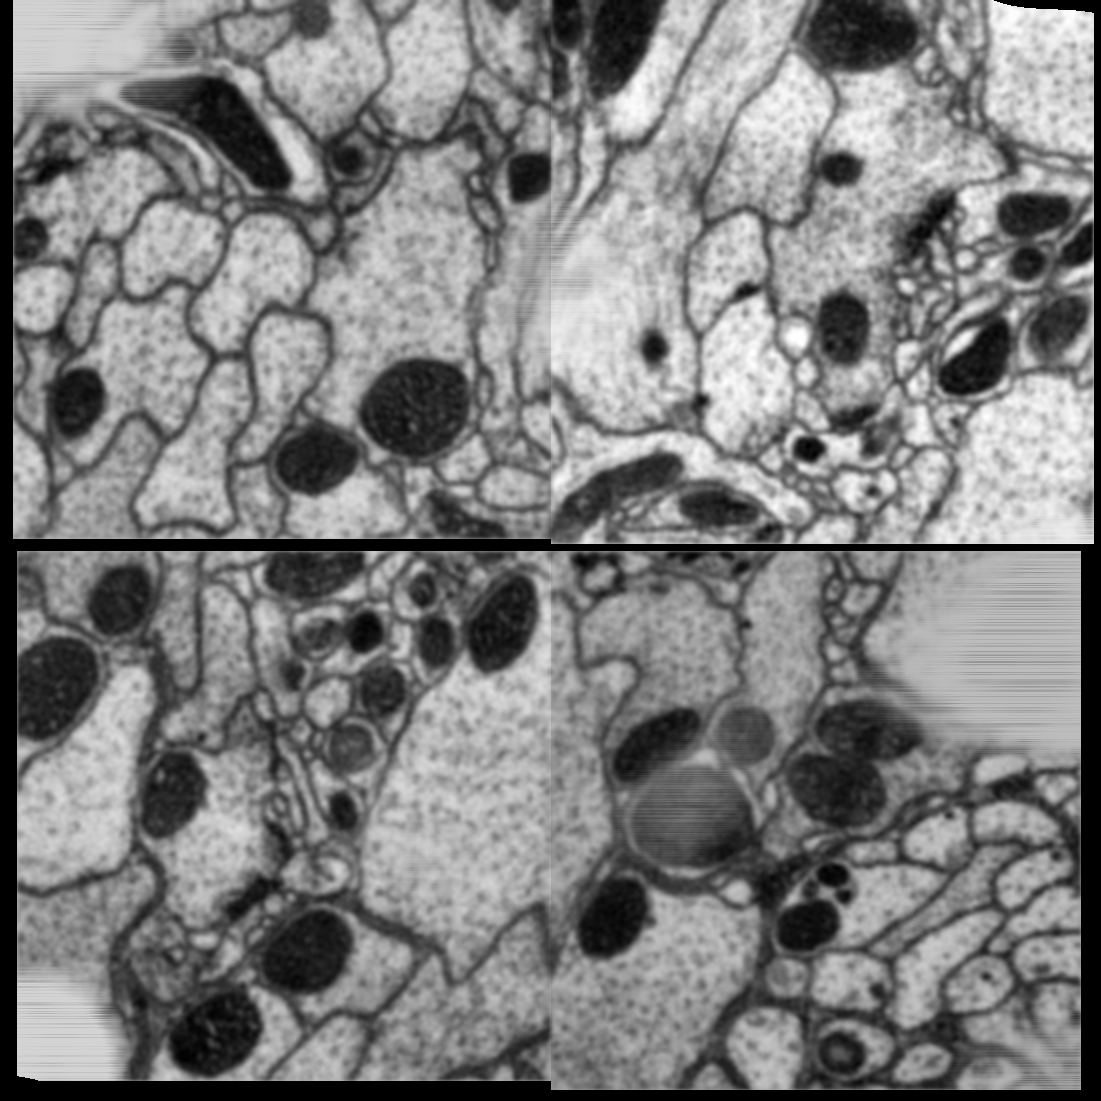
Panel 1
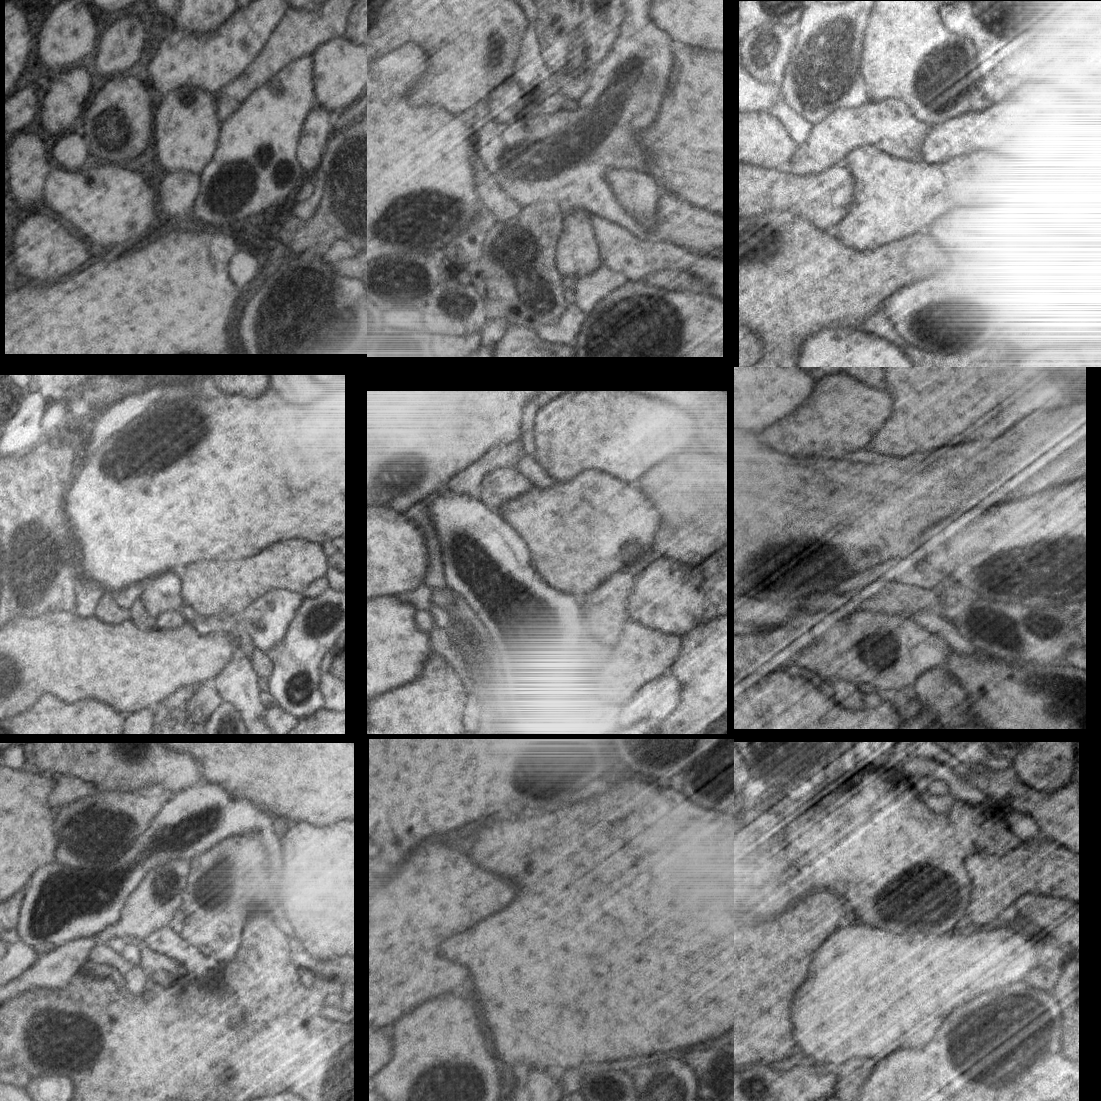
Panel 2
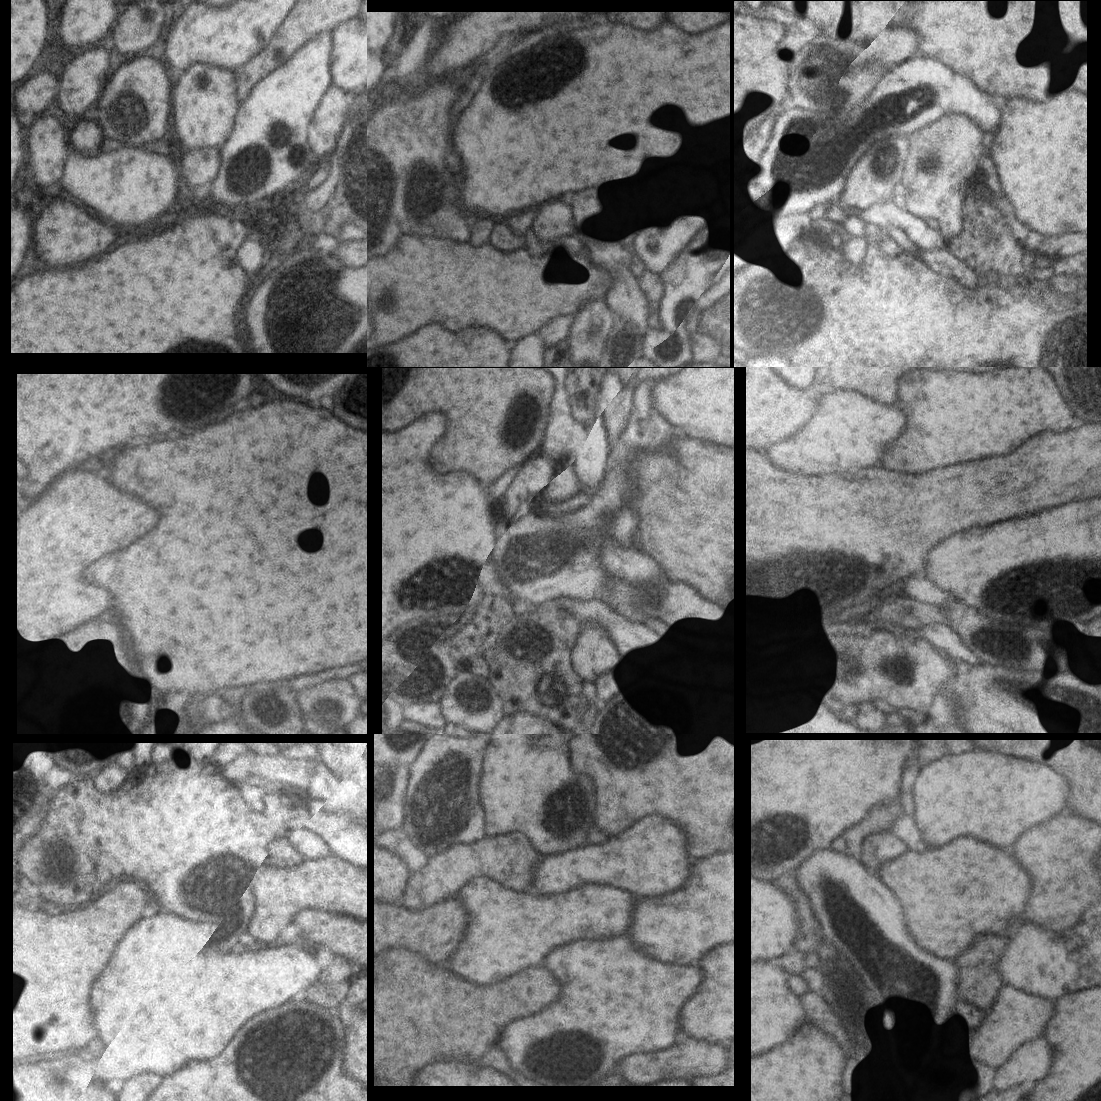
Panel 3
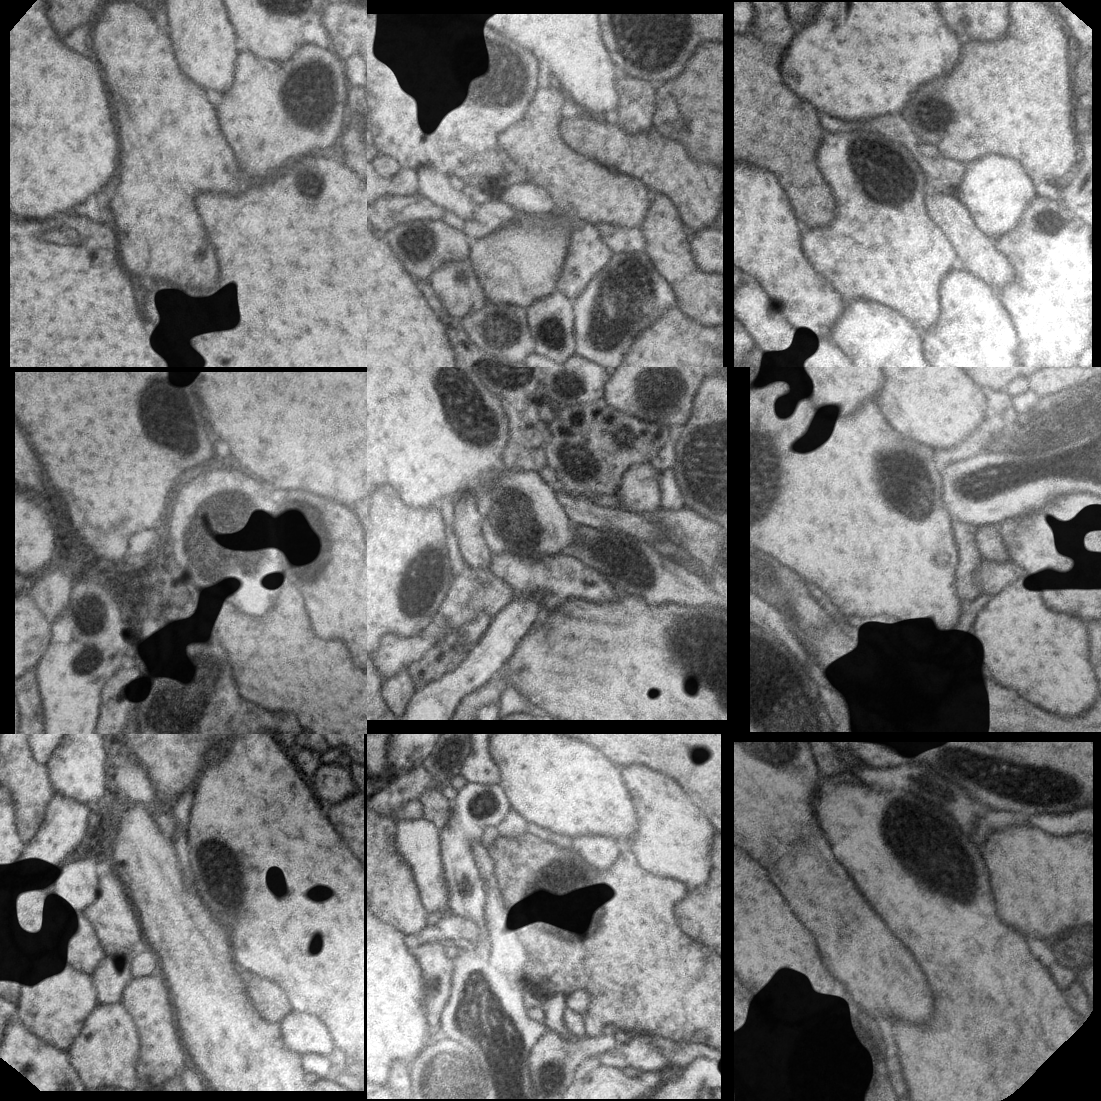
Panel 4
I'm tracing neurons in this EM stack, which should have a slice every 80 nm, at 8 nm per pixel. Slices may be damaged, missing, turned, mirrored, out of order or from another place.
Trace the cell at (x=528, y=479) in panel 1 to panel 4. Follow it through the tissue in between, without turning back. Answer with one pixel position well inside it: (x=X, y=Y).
(x=639, y=489)

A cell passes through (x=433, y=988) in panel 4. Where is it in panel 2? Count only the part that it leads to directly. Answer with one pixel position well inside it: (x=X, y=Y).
(x=4, y=916)

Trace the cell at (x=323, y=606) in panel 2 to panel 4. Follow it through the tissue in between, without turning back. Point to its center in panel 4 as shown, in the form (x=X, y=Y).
(x=475, y=806)

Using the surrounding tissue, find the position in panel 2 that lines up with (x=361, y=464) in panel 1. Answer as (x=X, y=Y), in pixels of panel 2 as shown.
(x=954, y=30)

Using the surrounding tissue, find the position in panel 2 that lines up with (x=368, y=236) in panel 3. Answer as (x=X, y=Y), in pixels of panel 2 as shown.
(x=366, y=225)

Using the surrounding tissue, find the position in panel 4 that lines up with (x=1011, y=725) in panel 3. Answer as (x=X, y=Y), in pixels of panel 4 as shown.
(x=1022, y=724)

